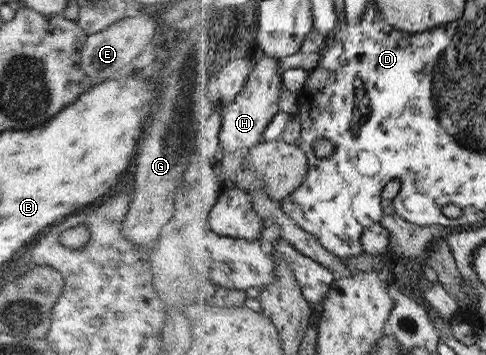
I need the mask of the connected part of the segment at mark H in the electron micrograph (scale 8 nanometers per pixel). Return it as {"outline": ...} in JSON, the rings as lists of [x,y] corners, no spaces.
{"outline":[[[254,56],[255,68],[250,75],[246,88],[235,103],[224,109],[224,125],[221,131],[222,156],[234,154],[243,149],[254,149],[264,140],[267,128],[281,112],[279,101],[283,91],[283,77],[280,74],[281,59],[268,56]]]}

